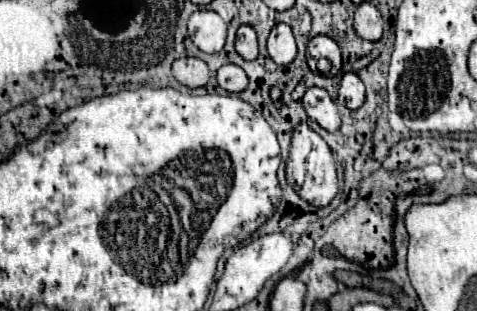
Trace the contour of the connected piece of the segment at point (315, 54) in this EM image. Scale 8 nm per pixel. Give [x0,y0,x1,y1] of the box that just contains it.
[306,35,342,77]

